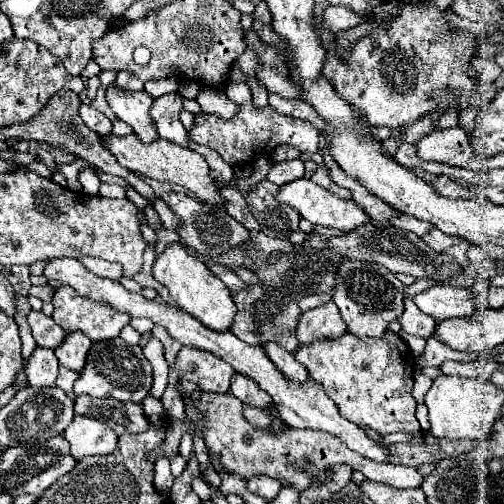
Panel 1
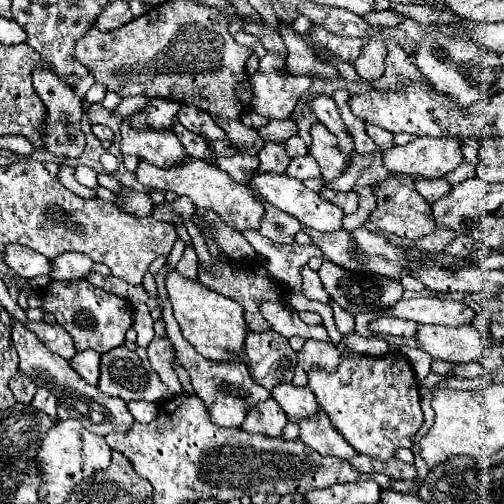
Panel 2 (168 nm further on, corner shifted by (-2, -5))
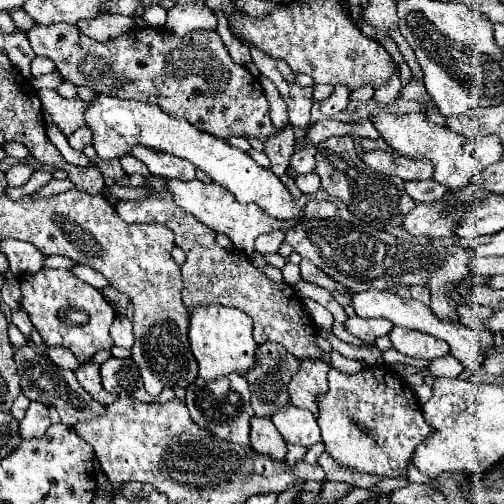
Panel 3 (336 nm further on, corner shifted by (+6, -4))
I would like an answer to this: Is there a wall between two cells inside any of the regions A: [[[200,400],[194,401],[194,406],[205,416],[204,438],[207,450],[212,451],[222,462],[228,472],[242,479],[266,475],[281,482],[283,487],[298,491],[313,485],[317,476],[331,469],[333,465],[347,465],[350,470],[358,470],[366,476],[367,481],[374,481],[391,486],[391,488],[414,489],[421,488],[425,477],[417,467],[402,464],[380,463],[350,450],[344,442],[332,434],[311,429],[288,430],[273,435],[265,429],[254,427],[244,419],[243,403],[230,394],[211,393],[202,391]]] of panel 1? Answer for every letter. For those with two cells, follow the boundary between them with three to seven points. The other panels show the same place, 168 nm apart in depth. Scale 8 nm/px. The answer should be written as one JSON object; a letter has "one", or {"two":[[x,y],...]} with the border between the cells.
{"A":"one"}

